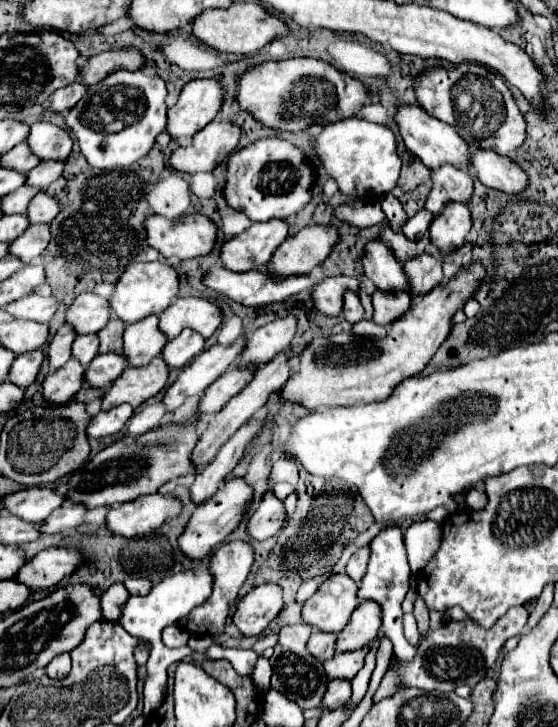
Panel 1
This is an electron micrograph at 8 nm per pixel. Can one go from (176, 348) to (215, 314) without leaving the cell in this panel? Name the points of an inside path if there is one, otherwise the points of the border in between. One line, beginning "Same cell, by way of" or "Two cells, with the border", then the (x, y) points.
Two cells, with the border (168, 340), (178, 337), (186, 328), (198, 331), (198, 334), (203, 335), (203, 337), (206, 340)

